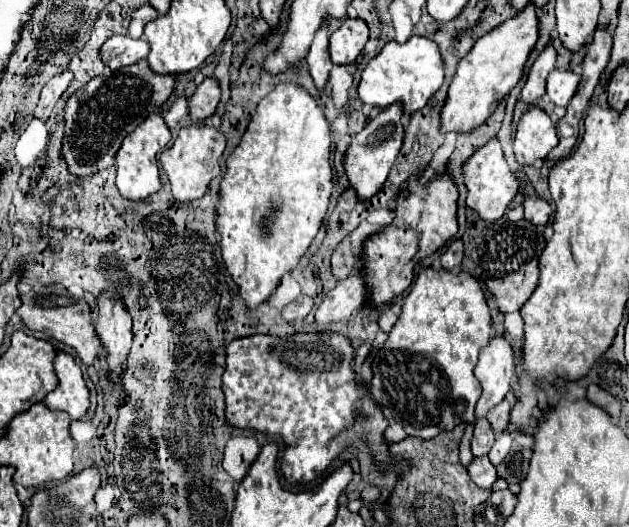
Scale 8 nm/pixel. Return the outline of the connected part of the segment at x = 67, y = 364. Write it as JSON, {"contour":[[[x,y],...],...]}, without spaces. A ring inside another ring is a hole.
{"contour":[[[59,351],[55,357],[55,373],[59,377],[59,385],[45,397],[45,405],[51,411],[63,411],[73,421],[81,419],[89,409],[89,389],[81,375],[79,365],[69,353]]]}

